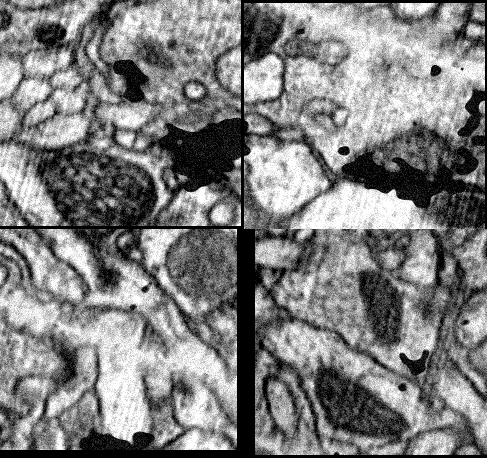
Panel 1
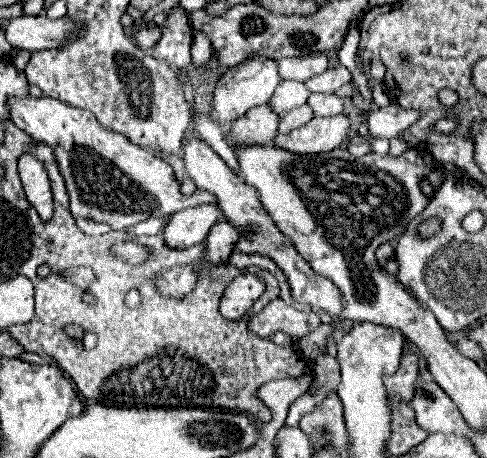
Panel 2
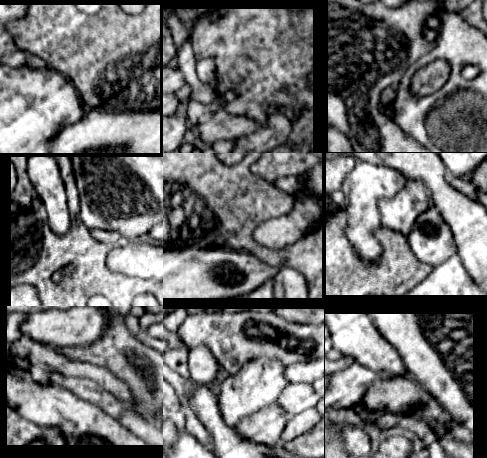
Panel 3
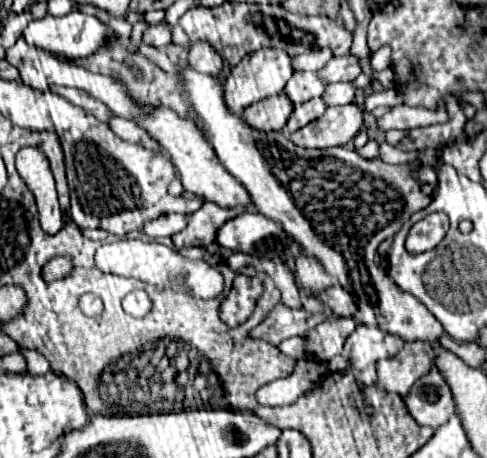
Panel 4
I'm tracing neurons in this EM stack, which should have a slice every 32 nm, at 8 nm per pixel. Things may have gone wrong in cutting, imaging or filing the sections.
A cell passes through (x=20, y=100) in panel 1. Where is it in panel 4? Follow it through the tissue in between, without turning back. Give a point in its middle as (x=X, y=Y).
(x=302, y=87)

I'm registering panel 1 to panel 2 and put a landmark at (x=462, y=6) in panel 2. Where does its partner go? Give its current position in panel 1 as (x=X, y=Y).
(x=208, y=0)

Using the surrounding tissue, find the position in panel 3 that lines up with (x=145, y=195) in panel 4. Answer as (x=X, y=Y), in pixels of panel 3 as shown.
(x=155, y=198)

